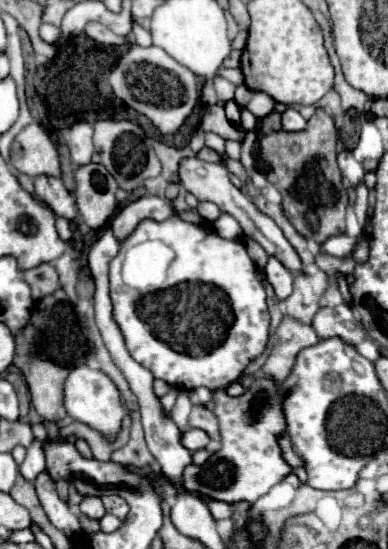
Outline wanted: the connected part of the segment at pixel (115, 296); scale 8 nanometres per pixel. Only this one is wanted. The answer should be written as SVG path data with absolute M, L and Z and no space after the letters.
M177 216L163 222L143 220L135 232L123 240L119 254L111 260L109 282L113 320L133 360L175 388L227 388L267 346L269 310L257 266L241 240L225 240L209 226L183 222Z

